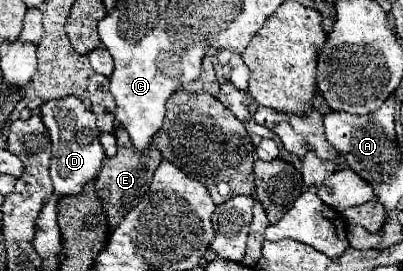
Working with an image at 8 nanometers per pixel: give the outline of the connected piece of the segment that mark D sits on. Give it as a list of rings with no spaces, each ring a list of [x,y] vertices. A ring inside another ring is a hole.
[[[78,96],[48,100],[40,106],[40,118],[50,134],[52,158],[50,158],[50,176],[54,182],[54,194],[58,198],[72,196],[82,192],[84,184],[98,176],[104,160],[104,150],[100,146],[100,130],[96,128],[96,114],[84,106]]]

